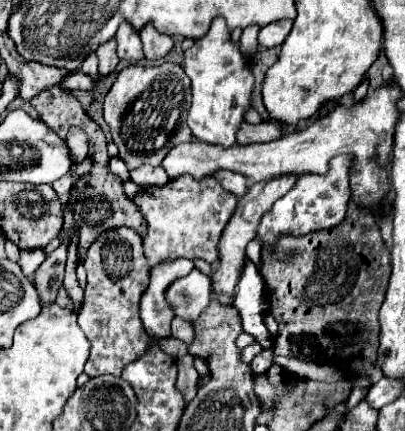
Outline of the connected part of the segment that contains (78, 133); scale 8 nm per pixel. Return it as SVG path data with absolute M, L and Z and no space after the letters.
M71 128L67 134L67 146L73 152L75 160L81 162L87 158L87 136L79 128Z

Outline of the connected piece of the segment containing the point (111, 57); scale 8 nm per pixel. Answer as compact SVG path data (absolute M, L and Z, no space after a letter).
M109 40L109 42L105 42L105 44L101 44L97 48L95 54L99 58L99 76L107 76L117 68L119 58L117 58L115 50L117 50L117 42L115 40Z

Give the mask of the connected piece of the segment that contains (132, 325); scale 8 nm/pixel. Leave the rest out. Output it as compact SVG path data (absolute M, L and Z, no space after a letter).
M129 228L103 232L87 250L85 270L85 304L77 318L79 328L91 342L91 356L85 364L85 374L89 378L101 374L121 376L123 368L137 360L149 346L149 338L139 318L139 300L149 284L149 262L143 254L141 236Z

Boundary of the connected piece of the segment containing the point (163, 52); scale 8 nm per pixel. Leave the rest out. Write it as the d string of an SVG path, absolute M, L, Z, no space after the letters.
M147 26L147 28L141 30L141 42L143 42L143 54L145 54L145 58L149 58L149 60L165 58L165 56L171 52L171 48L173 48L171 36L159 34L159 32L153 30L151 26Z

